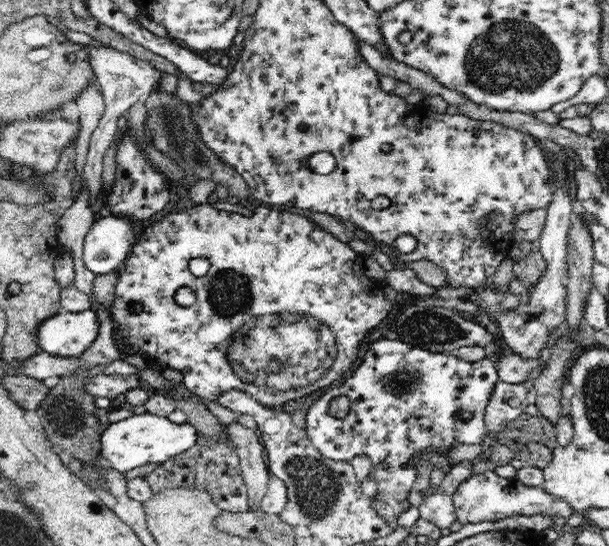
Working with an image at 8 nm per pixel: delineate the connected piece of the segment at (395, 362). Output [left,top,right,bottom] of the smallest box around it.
[306,340,501,522]

